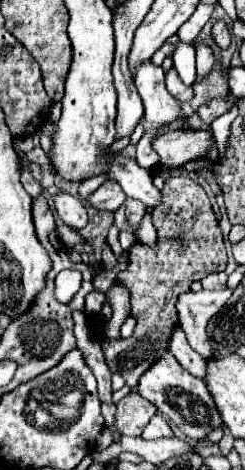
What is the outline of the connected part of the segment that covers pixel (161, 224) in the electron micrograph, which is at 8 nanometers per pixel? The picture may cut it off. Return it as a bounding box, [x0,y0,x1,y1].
[103,178,227,388]

